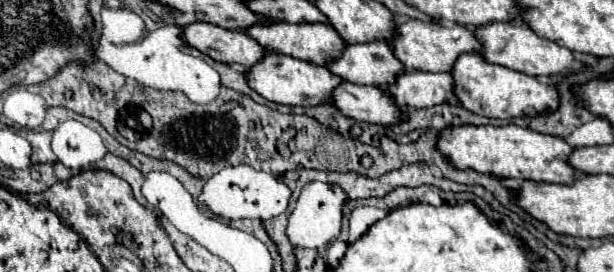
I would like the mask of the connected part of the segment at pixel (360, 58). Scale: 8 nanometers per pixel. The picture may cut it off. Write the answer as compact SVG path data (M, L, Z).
M365 42L351 44L345 48L343 56L327 64L329 70L353 84L375 84L389 86L405 72L403 62L393 54L389 42Z

